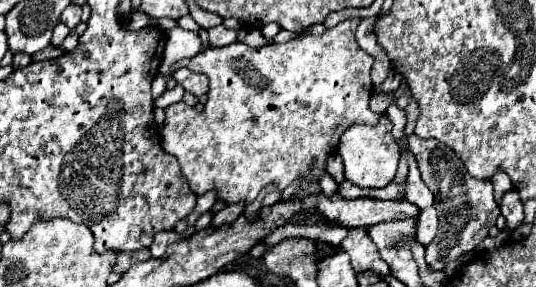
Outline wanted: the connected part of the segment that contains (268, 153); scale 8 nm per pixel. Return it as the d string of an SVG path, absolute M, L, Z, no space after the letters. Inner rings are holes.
M349 18L335 28L327 28L321 36L307 34L285 44L251 48L233 42L223 48L205 48L191 58L187 68L205 74L211 82L207 104L201 112L191 106L183 108L183 102L167 106L161 146L177 158L181 174L195 194L215 190L217 198L225 204L249 204L267 186L275 186L283 192L297 178L319 184L321 176L327 174L327 158L337 150L341 134L353 124L375 126L375 122L379 122L383 114L375 114L369 108L373 58L355 42L359 22L361 18Z

